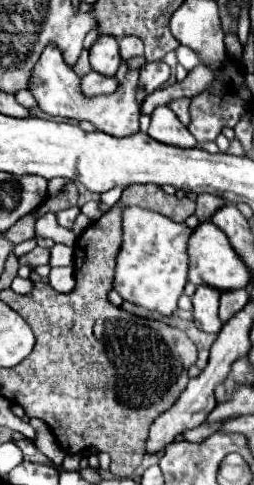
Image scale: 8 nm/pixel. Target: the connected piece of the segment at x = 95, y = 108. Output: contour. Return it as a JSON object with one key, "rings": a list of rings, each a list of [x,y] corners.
{"rings":[[[48,44],[44,52],[40,54],[38,62],[34,64],[28,90],[34,94],[38,108],[50,116],[64,116],[64,118],[76,118],[76,120],[88,120],[98,130],[110,134],[110,136],[130,136],[136,134],[138,118],[140,118],[140,106],[136,100],[136,86],[138,86],[139,69],[131,69],[126,74],[126,80],[119,84],[118,88],[110,96],[100,98],[86,98],[80,92],[80,76],[66,66],[66,60],[56,44]]]}

